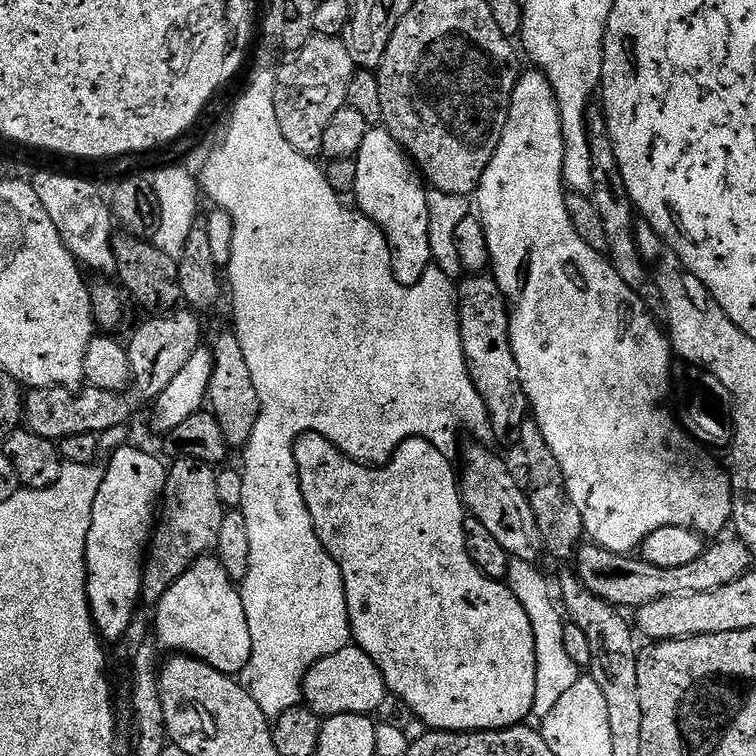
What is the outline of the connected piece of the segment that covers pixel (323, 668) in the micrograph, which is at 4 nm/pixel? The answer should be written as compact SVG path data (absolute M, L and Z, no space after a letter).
M355 646L343 648L319 660L305 676L302 689L307 707L321 718L375 713L375 708L382 707L384 696L388 695L388 685L384 683L384 675L378 666L361 648Z

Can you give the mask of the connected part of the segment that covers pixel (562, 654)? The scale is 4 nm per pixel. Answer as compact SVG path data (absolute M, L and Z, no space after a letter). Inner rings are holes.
M509 559L506 583L508 589L522 602L522 610L530 618L530 626L534 630L534 650L536 651L536 681L534 682L534 706L532 716L543 721L550 710L561 701L562 694L578 682L582 669L566 654L566 645L562 642L562 630L566 623L561 609L552 601L552 592L548 589L548 580L539 572L537 565L530 561Z

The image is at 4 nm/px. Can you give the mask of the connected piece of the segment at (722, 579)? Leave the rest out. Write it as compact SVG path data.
M731 539L720 540L717 544L709 543L695 562L686 562L686 566L673 568L650 566L642 559L611 552L588 542L575 553L574 572L598 598L610 602L621 610L629 610L628 608L639 610L650 602L658 602L662 598L689 596L718 590L722 586L730 586L730 582L745 576L753 567L754 557L740 539Z

